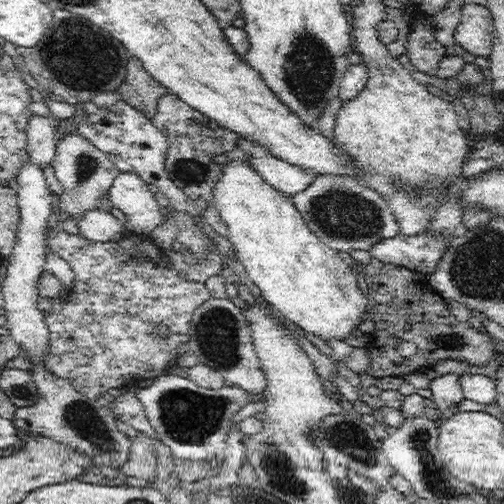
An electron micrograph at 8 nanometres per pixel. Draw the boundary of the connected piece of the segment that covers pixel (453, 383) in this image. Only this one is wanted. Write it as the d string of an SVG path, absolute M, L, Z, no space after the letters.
M448 373L432 379L429 383L429 389L432 391L431 399L440 412L440 418L436 421L438 428L457 414L460 402L465 399L459 376L455 373Z

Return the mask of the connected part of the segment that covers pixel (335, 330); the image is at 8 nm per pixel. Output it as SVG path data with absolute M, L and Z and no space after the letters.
M230 161L225 165L222 165L222 176L221 179L216 182L216 187L214 188L214 204L223 222L227 225L228 235L227 238L232 242L234 251L237 253L237 258L239 262L244 265L245 271L252 279L252 282L258 286L261 290L262 298L266 302L275 306L282 312L282 316L286 318L288 323L295 325L302 332L310 332L314 336L319 336L325 342L332 342L332 340L340 340L344 342L353 330L357 330L358 326L362 324L362 318L366 314L366 308L369 309L369 295L367 293L367 288L364 286L359 274L355 267L350 266L348 262L345 262L338 251L326 246L307 226L302 220L302 215L296 210L294 203L291 201L290 197L284 197L282 193L278 193L272 187L272 184L268 184L249 164L247 161Z

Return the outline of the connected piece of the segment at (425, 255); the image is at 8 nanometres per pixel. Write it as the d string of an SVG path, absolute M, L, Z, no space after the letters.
M398 233L392 238L385 238L370 248L373 258L381 261L416 270L421 273L433 273L442 260L449 240L444 235L420 233L404 236Z

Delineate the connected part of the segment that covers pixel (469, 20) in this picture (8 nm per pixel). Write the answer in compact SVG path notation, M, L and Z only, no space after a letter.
M464 4L455 43L475 57L489 57L493 48L493 16L487 6Z

